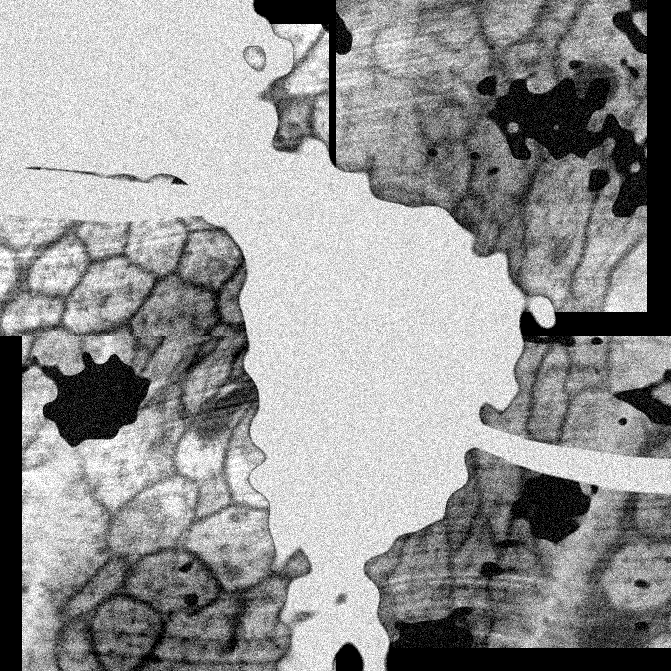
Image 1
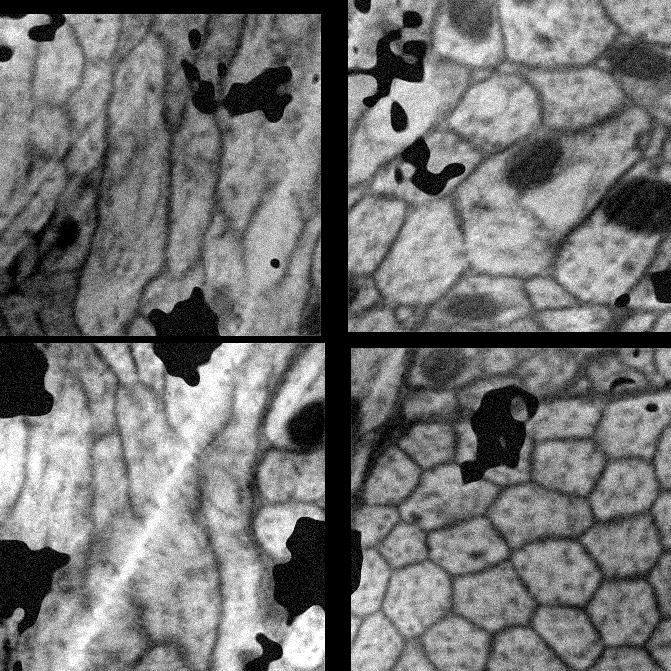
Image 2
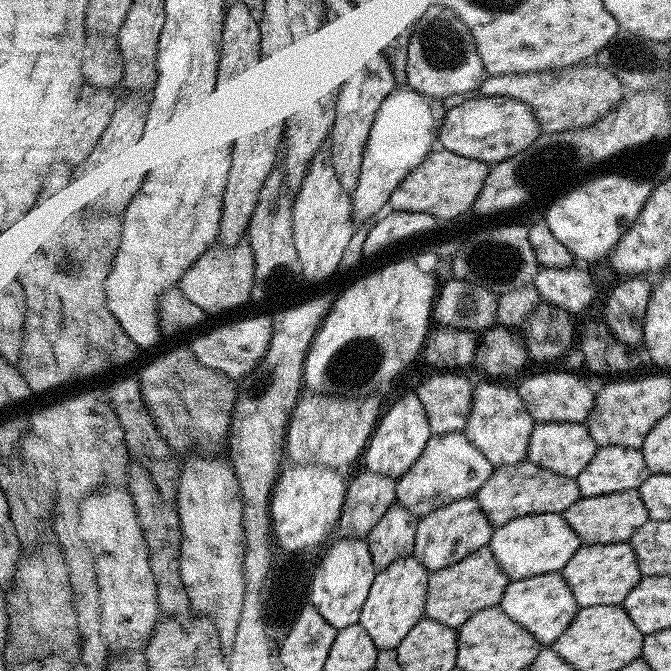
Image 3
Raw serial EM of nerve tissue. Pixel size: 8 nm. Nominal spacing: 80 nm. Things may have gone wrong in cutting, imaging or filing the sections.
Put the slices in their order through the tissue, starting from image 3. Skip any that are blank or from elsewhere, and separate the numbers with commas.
3, 2, 1

